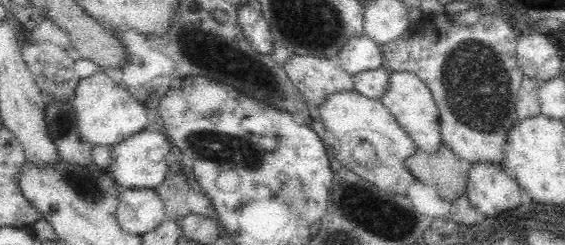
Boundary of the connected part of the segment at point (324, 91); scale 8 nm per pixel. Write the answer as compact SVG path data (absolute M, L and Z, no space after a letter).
M290 55L290 59L284 63L284 71L292 79L292 83L306 95L308 101L317 106L324 101L324 97L336 91L348 91L354 89L352 75L332 59L316 57L312 55Z

